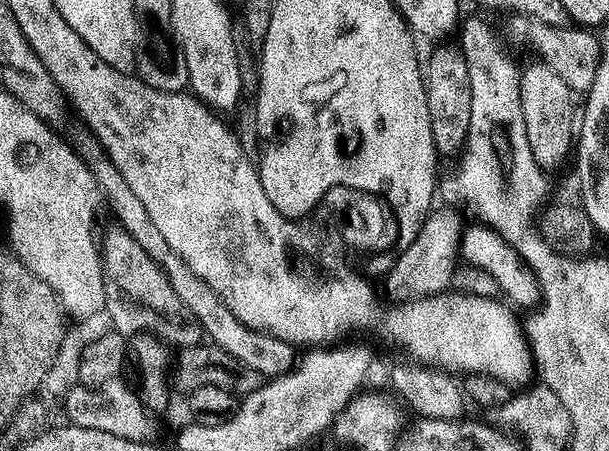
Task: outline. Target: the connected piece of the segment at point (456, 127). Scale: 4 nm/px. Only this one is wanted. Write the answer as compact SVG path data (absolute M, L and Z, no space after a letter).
M438 44L434 51L430 54L430 59L425 59L424 62L424 89L426 92L426 103L428 104L428 116L432 120L432 140L434 141L434 147L438 149L439 155L446 156L446 154L457 155L459 151L466 145L466 137L468 136L468 124L472 120L472 88L470 87L470 81L468 80L468 64L466 63L466 57L463 56L461 49L457 45L454 46L442 46L446 44Z

